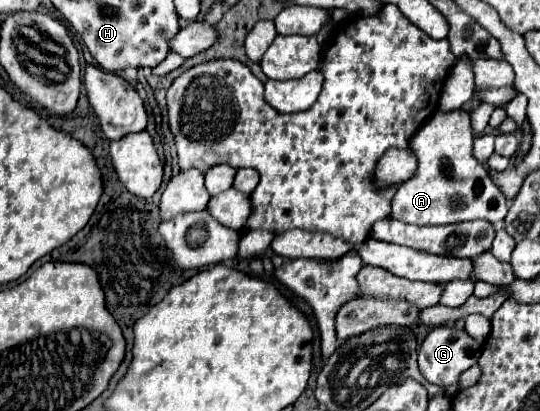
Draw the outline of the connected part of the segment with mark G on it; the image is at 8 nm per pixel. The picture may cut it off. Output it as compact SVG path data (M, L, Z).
M441 325L441 327L435 327L423 341L421 351L419 351L419 369L429 383L443 385L445 389L455 389L459 375L465 369L469 369L471 365L475 365L479 355L481 355L481 343L477 343L473 337L469 337L465 333L465 329Z

